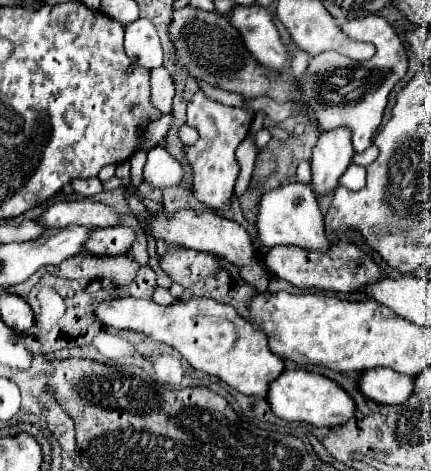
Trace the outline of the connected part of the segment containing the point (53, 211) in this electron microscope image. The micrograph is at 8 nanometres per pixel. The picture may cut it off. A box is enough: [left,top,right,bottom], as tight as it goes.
[34,199,120,227]

